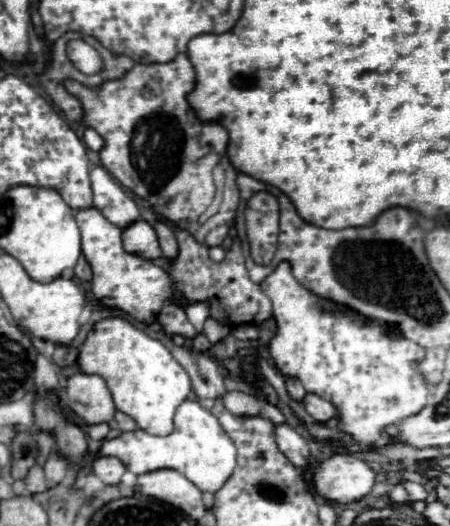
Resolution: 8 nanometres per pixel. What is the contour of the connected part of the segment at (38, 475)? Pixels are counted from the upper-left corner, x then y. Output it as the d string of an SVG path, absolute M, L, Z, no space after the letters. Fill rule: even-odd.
M34 464L34 466L30 468L30 472L28 472L28 476L24 478L24 482L26 482L26 488L28 488L30 494L38 494L38 492L48 490L48 482L46 482L46 478L44 478L44 470L42 470L42 466L38 466L38 464Z

